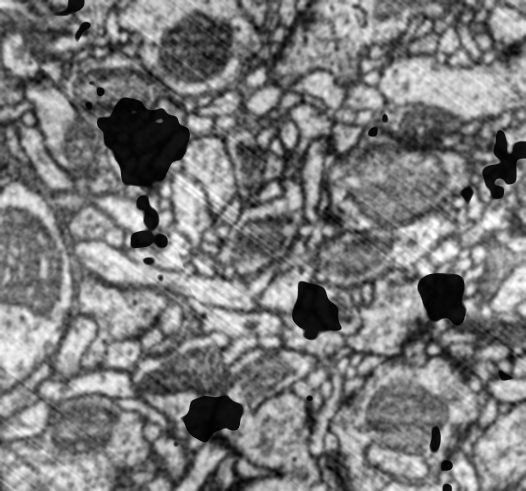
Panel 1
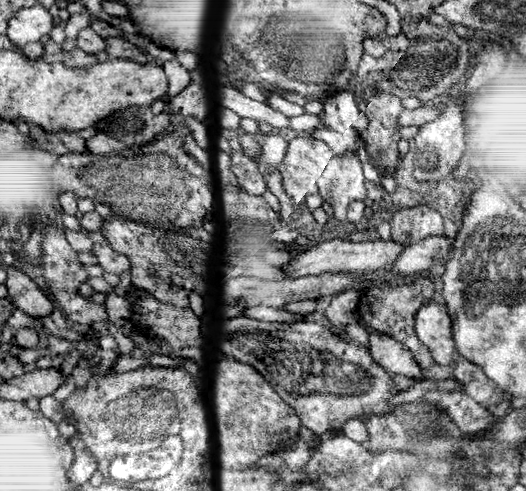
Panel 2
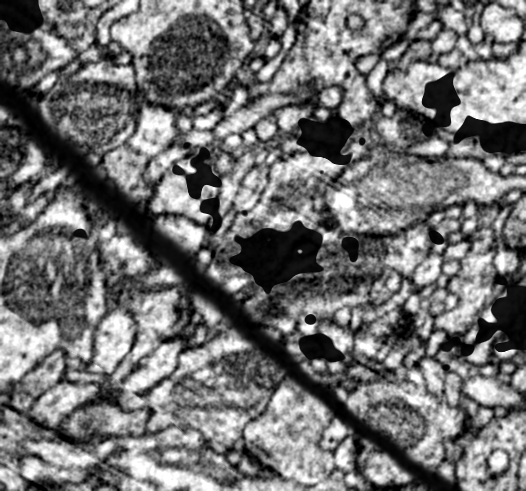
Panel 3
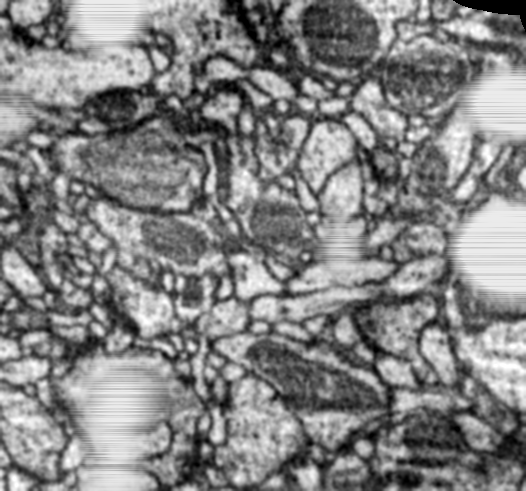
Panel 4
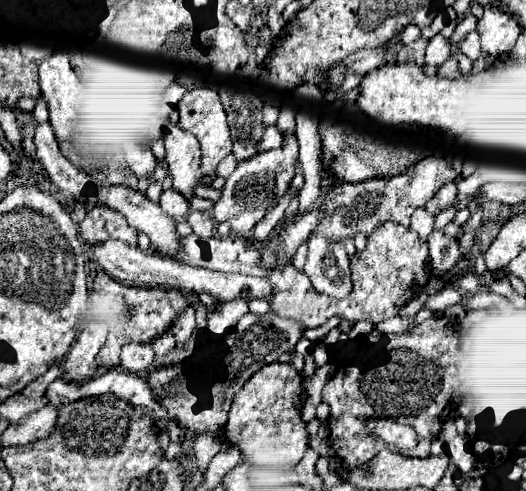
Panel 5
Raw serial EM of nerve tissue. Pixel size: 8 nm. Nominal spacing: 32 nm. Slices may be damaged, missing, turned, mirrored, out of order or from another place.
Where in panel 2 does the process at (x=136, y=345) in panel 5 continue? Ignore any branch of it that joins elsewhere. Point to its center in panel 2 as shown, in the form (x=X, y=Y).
(x=396, y=359)

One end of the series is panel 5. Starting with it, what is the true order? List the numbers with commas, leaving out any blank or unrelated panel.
5, 1, 4, 2, 3

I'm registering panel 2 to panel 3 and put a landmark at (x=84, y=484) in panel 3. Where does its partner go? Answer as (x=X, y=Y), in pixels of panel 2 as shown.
(x=428, y=489)

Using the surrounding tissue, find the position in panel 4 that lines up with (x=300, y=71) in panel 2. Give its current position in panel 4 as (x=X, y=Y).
(x=335, y=55)

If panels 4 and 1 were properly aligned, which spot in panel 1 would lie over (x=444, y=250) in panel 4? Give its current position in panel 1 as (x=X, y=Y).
(x=71, y=234)

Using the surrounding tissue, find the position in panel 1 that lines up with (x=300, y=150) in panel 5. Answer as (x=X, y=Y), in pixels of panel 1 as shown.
(x=304, y=202)

